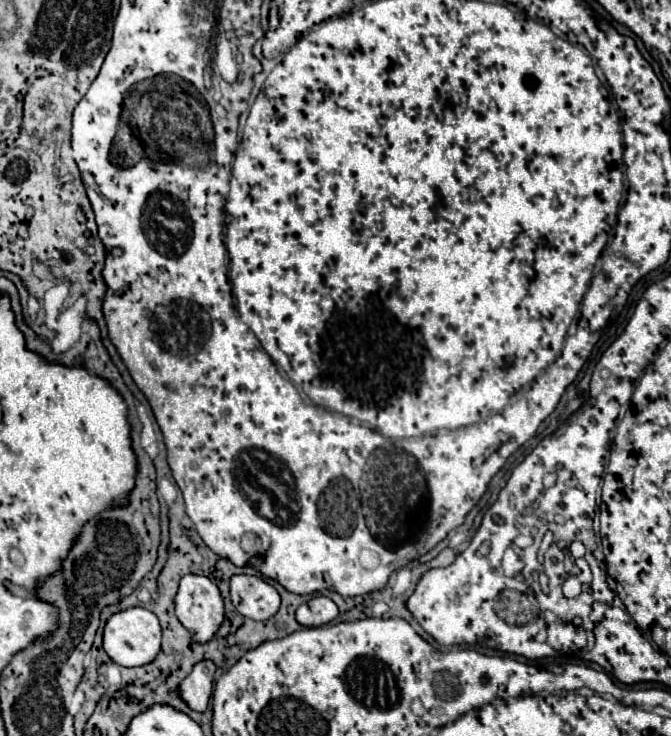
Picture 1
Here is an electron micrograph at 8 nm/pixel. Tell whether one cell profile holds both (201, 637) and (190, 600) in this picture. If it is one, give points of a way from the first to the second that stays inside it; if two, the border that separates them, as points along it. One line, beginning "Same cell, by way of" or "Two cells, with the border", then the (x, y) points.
Same cell, by way of (203, 633), (185, 614)

